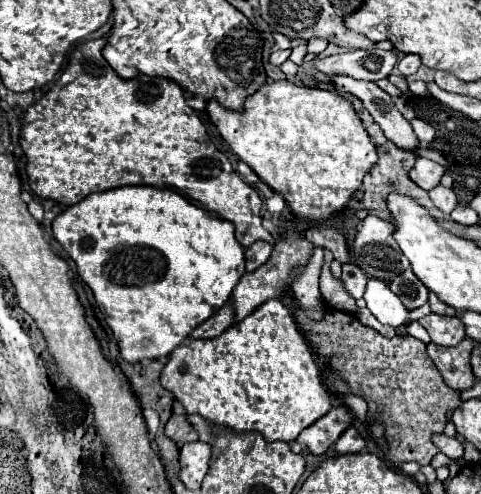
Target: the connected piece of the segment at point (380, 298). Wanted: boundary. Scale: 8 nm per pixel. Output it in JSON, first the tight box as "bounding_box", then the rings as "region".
{"bounding_box":[365,278,409,328],"region":[[[369,278],[365,288],[365,302],[367,308],[375,314],[381,324],[389,324],[393,328],[405,326],[409,320],[409,312],[401,306],[401,302],[391,294],[387,284],[377,278]]]}

